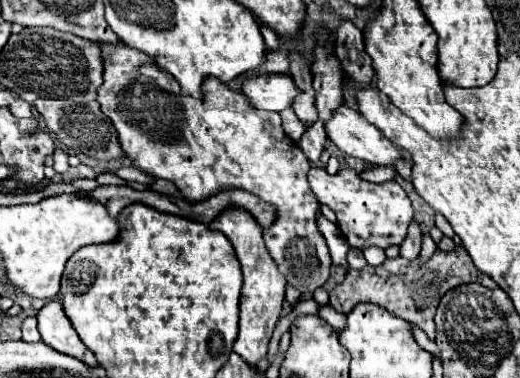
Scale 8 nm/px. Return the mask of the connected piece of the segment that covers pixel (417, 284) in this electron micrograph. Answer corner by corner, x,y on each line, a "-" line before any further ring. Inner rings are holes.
458,247
458,251
454,251
454,253
444,253
438,249
422,265
418,263
418,259
414,259
414,261
408,261
402,257
388,259
386,263
382,263
378,267
364,267
360,271
348,271
346,279
330,291
330,305
334,308
328,304
324,305
317,314
334,330
341,332
347,325
345,315
348,315
352,311
352,307
358,305
360,301
368,301
368,303
376,303
376,305
388,309
392,315
420,327
430,339
434,339
434,311
436,311
442,295
446,291
450,291
458,285
466,285
466,283
480,283
490,289
496,287
496,283
488,275
484,275
482,271
476,269
476,265
472,263
472,259
464,247

